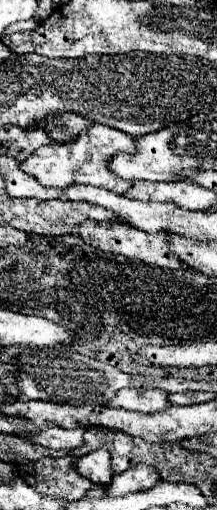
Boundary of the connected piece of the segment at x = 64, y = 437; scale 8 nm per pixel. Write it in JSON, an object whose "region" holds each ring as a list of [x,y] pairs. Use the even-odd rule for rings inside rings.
{"region":[[[45,429],[45,433],[35,433],[29,441],[39,443],[49,449],[67,449],[73,451],[83,445],[85,429]]]}

